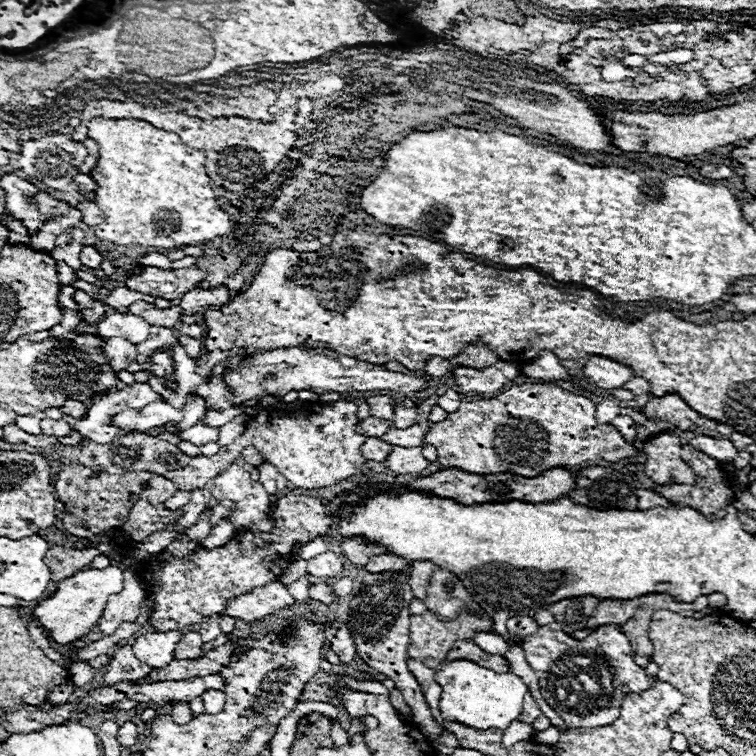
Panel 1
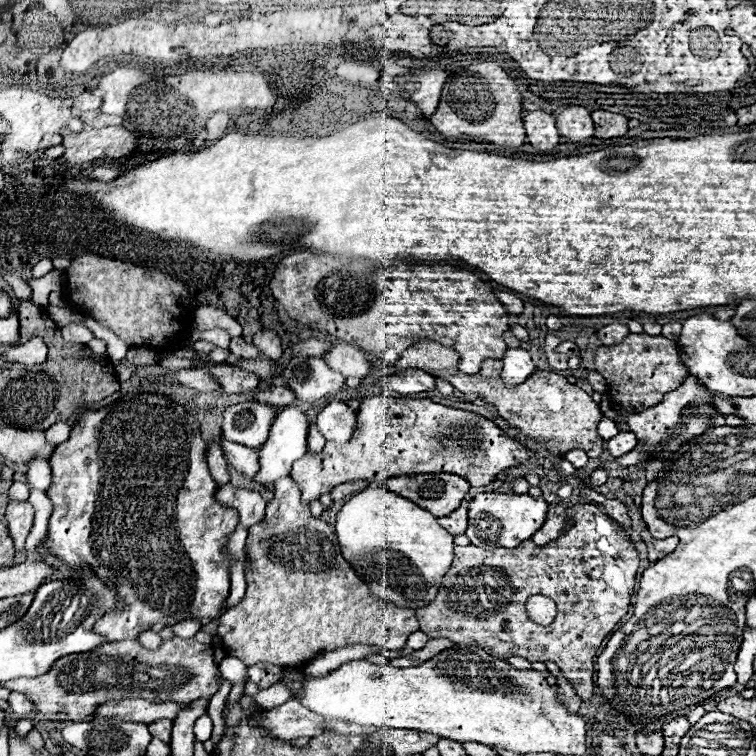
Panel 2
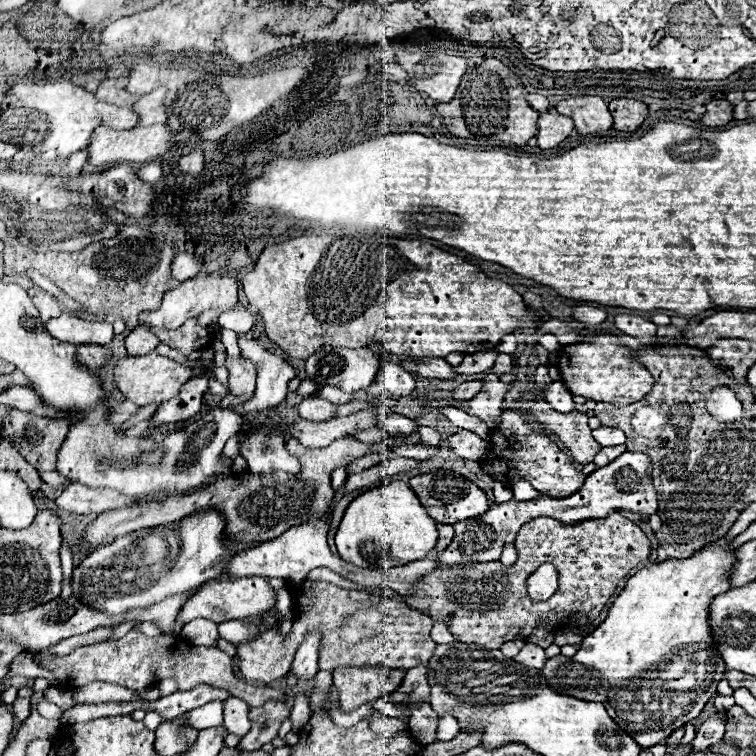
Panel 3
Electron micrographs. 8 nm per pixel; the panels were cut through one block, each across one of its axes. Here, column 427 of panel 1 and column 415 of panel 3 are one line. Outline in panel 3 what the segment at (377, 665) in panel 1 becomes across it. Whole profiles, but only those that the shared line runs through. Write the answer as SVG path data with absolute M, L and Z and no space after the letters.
M418 702L410 704L412 716L408 720L410 734L420 742L420 744L432 744L436 742L436 726L438 726L438 714L430 708L428 702Z

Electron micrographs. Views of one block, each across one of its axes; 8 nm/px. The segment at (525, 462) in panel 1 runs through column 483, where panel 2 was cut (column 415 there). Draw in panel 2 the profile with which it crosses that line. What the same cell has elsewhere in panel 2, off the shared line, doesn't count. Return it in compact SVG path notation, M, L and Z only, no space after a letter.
M368 396L358 410L356 432L350 442L334 446L326 442L318 454L306 452L292 464L292 480L302 492L302 504L330 492L334 486L350 480L370 480L384 484L390 476L450 472L464 476L472 486L486 486L510 466L534 462L534 452L504 434L492 420L448 408L430 400Z

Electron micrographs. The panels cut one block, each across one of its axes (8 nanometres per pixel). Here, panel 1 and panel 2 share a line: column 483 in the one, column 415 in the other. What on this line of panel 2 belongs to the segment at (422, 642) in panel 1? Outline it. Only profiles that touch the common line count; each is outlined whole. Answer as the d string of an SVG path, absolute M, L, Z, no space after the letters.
M290 476L274 482L274 500L266 508L266 520L248 530L246 540L246 594L220 616L218 636L224 640L226 652L240 658L246 666L268 662L282 668L306 664L322 650L336 650L350 644L368 644L388 650L402 650L412 632L418 630L418 620L412 608L398 608L370 594L350 564L344 560L336 532L326 522L316 520L310 508L300 502L300 488Z

